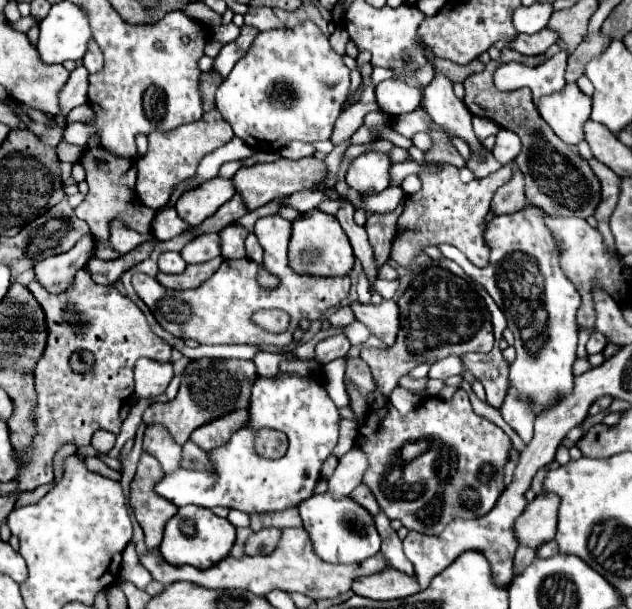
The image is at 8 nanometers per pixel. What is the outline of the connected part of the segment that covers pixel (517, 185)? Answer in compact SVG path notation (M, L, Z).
M516 161L510 163L514 167L514 173L512 173L512 179L502 185L494 199L492 199L492 209L496 211L496 215L504 215L504 213L514 213L522 207L526 207L526 195L524 195L524 177L522 177L522 171L518 169Z

